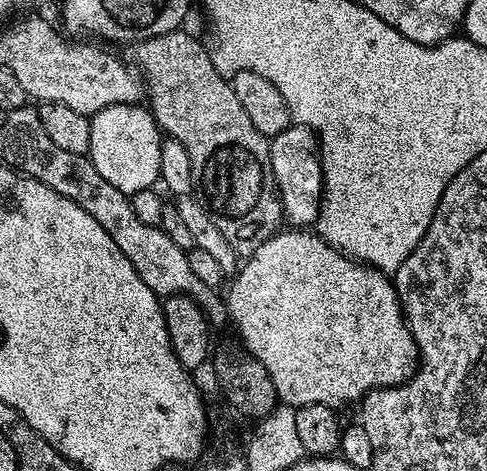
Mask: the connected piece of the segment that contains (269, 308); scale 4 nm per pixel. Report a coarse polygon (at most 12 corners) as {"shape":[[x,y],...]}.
{"shape":[[307,229],[225,291],[286,406],[415,374],[394,282]]}

